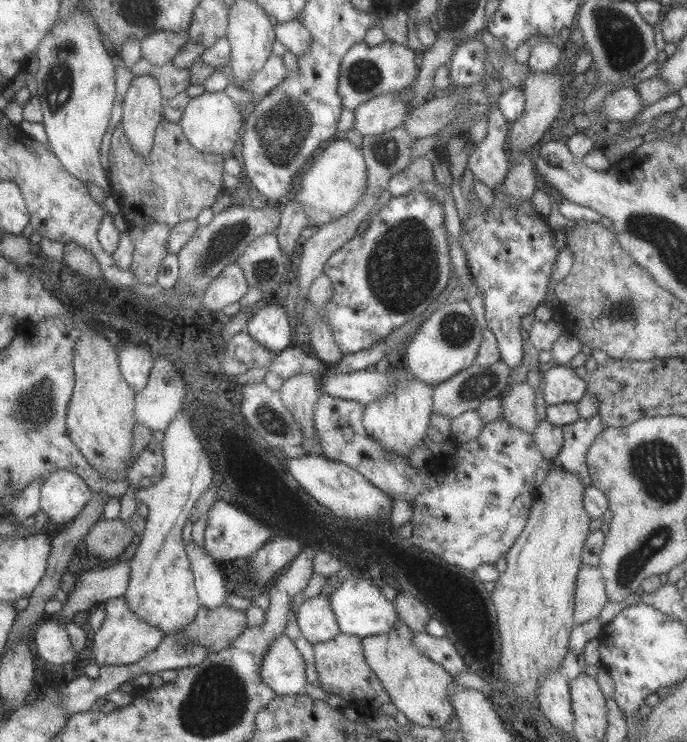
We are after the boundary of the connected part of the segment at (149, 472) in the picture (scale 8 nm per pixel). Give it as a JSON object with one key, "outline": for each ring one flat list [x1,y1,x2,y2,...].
{"outline":[[153,439,128,469,129,487,148,489,158,483,164,475,164,464,163,444]]}

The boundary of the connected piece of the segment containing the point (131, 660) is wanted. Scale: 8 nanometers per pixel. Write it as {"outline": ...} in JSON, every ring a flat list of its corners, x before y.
{"outline":[[111,598,105,603,106,616,102,626,95,632,92,654,99,666,134,664,164,640,165,634,159,629,140,620,130,609,125,598]]}

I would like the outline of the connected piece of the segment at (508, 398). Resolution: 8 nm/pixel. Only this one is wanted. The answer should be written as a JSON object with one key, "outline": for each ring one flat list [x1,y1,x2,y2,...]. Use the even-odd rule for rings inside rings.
{"outline":[[527,381,512,382,509,393,502,398,504,418,530,435,533,435,539,424,535,390]]}

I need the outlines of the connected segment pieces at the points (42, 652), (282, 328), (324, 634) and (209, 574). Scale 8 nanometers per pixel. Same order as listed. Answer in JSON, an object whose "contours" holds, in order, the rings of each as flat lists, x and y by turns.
{"contours":[[[44,620,33,631,37,657,50,664,68,664,74,660,77,651,73,648,68,627,62,620]],[[272,299,254,313,247,322,247,331,262,346,275,353,288,348,292,340,292,326,286,310]],[[322,593,304,600,297,616,301,633,313,645,328,642,341,633,330,601]],[[192,541,185,547,201,606,218,608,226,604,226,598,229,596,226,589,226,576,218,568,218,562,208,555,205,548,194,545]]]}

